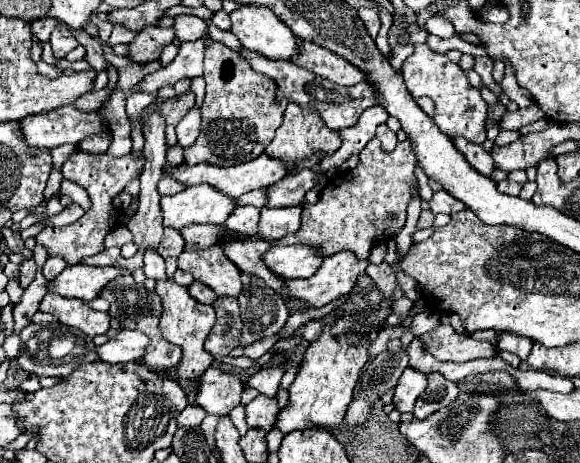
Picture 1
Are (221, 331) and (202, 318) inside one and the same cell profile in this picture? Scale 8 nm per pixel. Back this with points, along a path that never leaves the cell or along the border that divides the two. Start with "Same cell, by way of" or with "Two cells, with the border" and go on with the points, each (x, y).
Two cells, with the border (212, 305), (215, 310), (215, 322), (206, 338), (204, 348), (208, 354), (216, 358)

